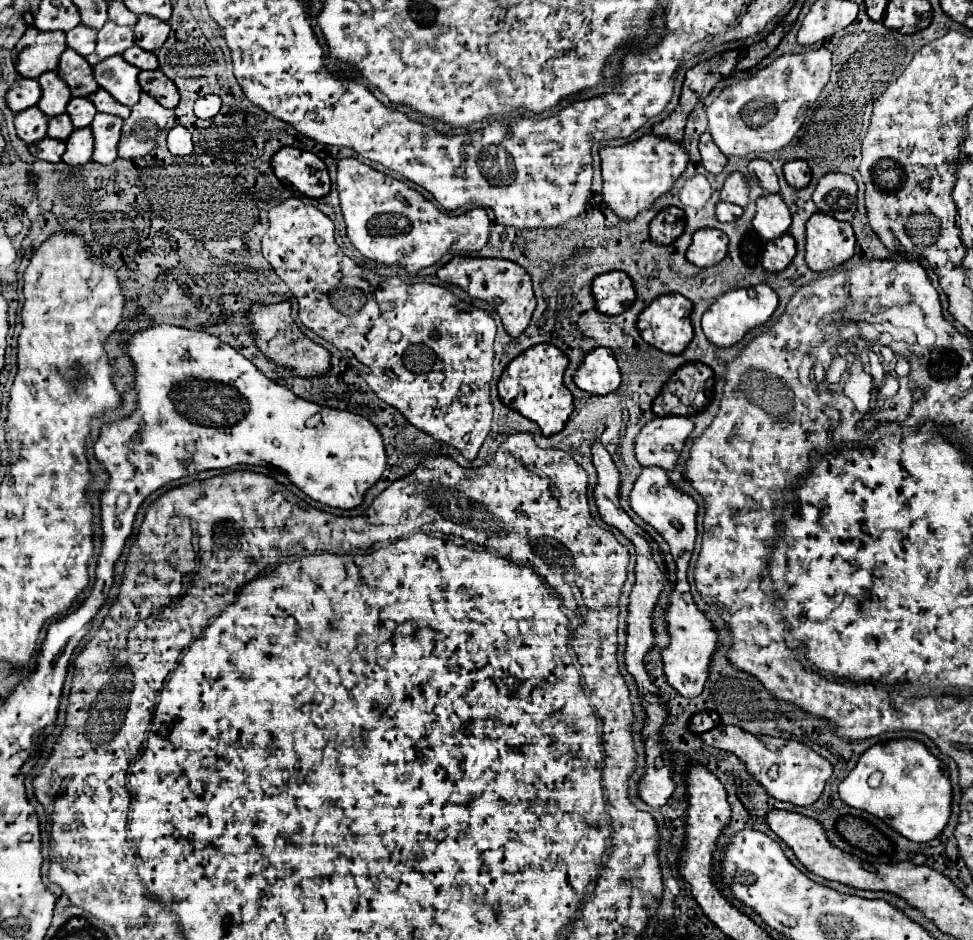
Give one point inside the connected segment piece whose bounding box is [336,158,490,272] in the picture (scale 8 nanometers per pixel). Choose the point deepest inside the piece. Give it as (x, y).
(410, 231)

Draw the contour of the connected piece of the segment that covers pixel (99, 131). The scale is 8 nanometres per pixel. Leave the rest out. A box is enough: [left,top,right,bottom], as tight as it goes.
[90,114,122,164]

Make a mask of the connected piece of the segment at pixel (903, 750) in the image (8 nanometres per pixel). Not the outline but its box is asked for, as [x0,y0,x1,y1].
[838,738,952,842]

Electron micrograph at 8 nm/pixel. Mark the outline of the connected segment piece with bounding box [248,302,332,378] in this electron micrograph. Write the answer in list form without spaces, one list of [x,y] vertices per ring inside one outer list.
[[[278,302],[278,304],[252,304],[248,310],[248,320],[252,322],[252,332],[256,336],[256,346],[262,350],[262,354],[272,360],[276,366],[292,370],[294,376],[300,378],[314,378],[326,374],[332,364],[330,364],[330,352],[316,342],[308,340],[300,328],[294,324],[290,316],[290,304],[288,302]]]

